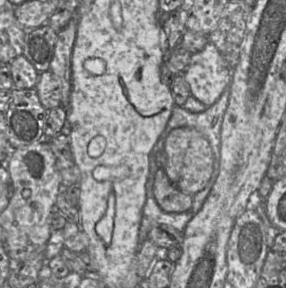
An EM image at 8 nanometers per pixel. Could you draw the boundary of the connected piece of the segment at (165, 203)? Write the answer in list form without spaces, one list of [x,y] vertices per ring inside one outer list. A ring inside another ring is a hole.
[[[163,167],[156,171],[153,193],[158,205],[165,212],[183,213],[191,211],[193,196],[180,191],[169,180]]]

